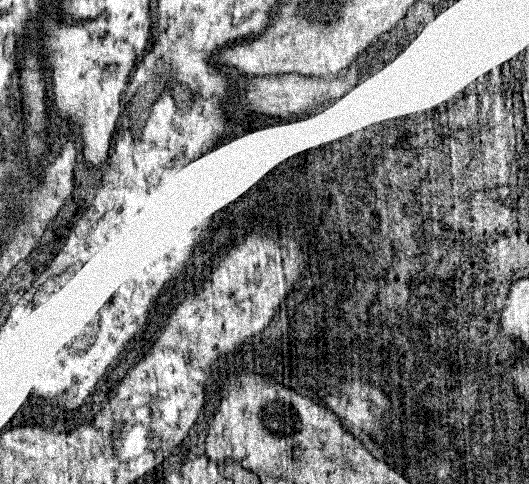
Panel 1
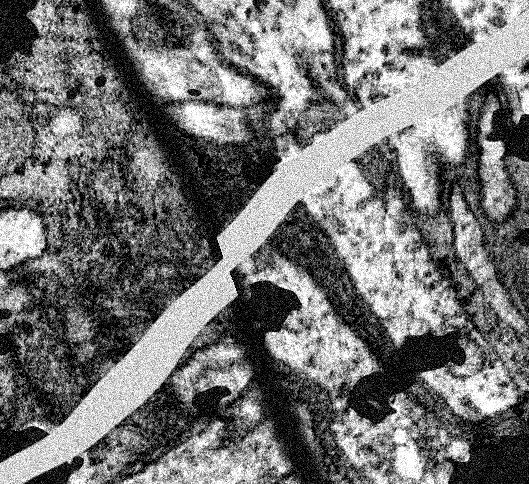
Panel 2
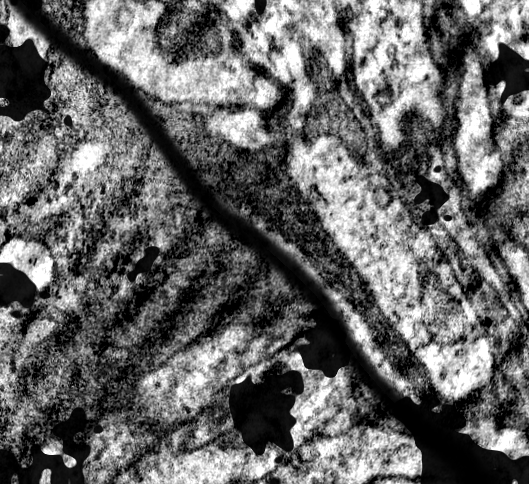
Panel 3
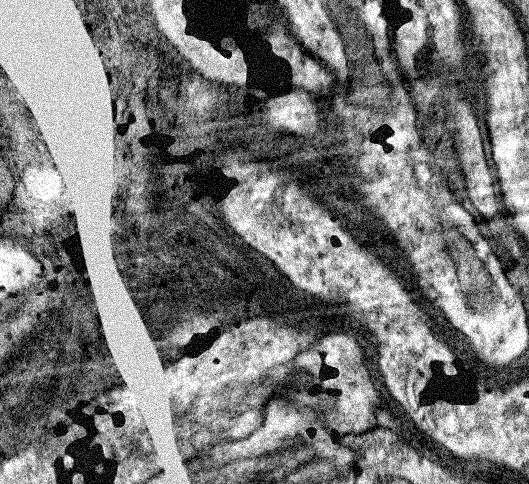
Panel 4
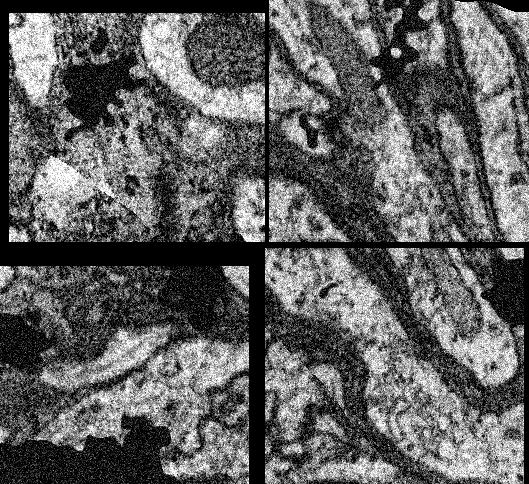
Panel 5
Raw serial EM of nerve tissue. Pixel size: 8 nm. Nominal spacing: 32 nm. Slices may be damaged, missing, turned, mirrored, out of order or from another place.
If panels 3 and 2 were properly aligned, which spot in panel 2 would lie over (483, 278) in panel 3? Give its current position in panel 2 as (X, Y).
(499, 318)

